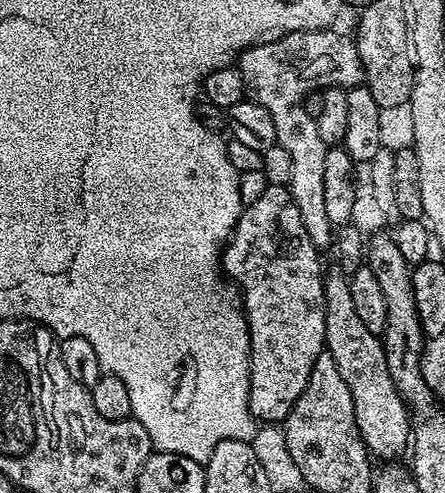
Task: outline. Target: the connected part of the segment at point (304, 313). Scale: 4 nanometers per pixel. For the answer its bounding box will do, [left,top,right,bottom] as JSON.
[221,184,325,421]

